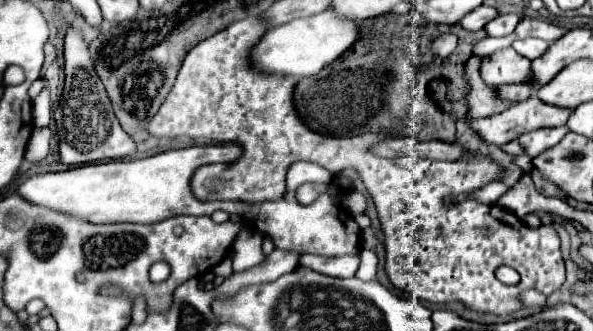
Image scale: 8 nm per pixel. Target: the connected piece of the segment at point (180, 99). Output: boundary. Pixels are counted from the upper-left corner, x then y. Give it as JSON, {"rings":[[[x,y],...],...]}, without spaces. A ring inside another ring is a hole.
{"rings":[[[247,17],[243,21],[231,23],[227,29],[215,33],[213,37],[197,43],[179,69],[175,85],[171,87],[163,107],[155,113],[149,121],[147,131],[153,137],[179,137],[184,135],[184,148],[193,145],[210,145],[216,143],[241,143],[245,153],[239,161],[225,165],[217,171],[203,171],[195,173],[191,179],[191,187],[197,199],[213,201],[213,199],[239,199],[239,201],[273,201],[285,193],[285,173],[287,167],[295,161],[313,161],[321,167],[329,169],[331,173],[339,173],[341,169],[355,169],[367,191],[371,193],[379,221],[385,233],[385,249],[387,249],[387,263],[385,271],[389,281],[409,291],[413,297],[421,301],[433,303],[449,303],[449,301],[463,301],[465,305],[481,311],[481,313],[495,313],[505,315],[521,309],[517,295],[523,289],[539,289],[541,293],[549,295],[565,283],[565,265],[559,249],[559,237],[551,225],[541,225],[537,229],[527,227],[521,223],[513,213],[507,213],[497,207],[475,203],[475,201],[451,201],[455,195],[463,191],[471,191],[479,185],[497,181],[505,176],[504,168],[486,156],[477,156],[469,161],[431,161],[419,157],[395,157],[383,159],[369,153],[369,147],[383,139],[383,133],[373,135],[357,135],[357,137],[325,137],[319,133],[309,131],[293,109],[293,89],[299,79],[295,77],[277,77],[277,75],[259,75],[249,67],[249,49],[259,41],[265,33],[267,25],[259,17]],[[499,265],[511,265],[519,275],[519,287],[503,285],[495,277],[495,269]]]}

